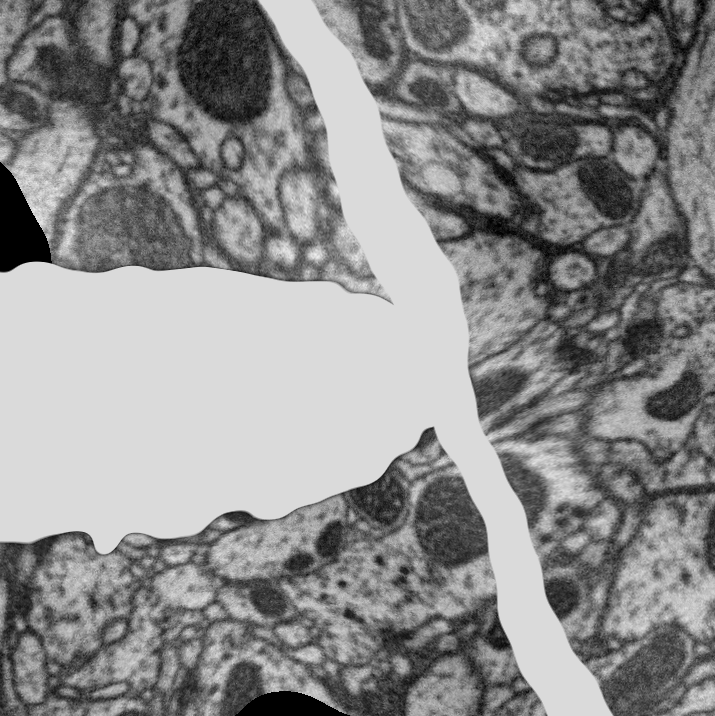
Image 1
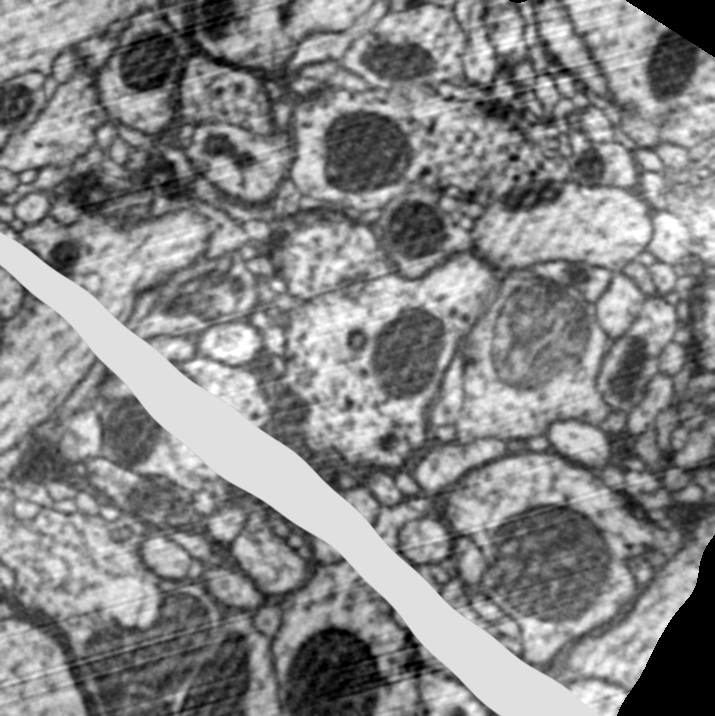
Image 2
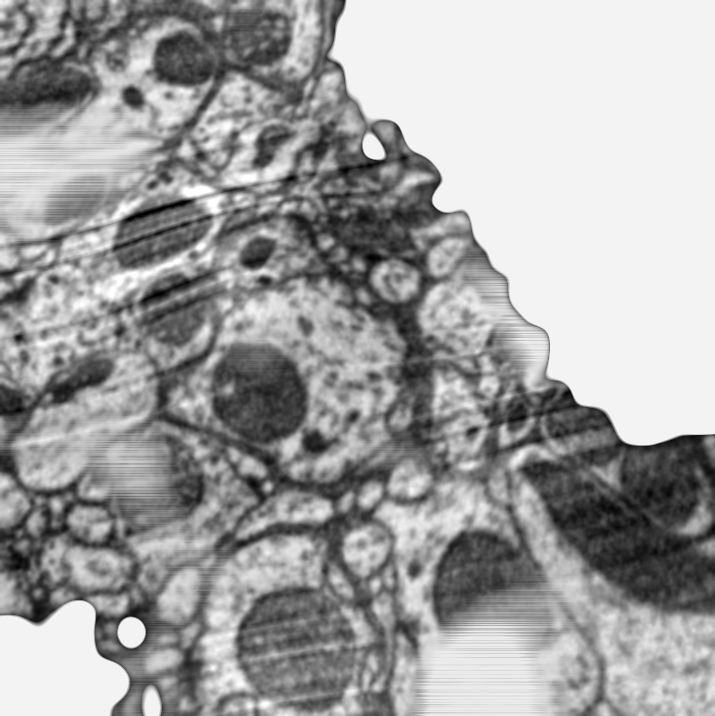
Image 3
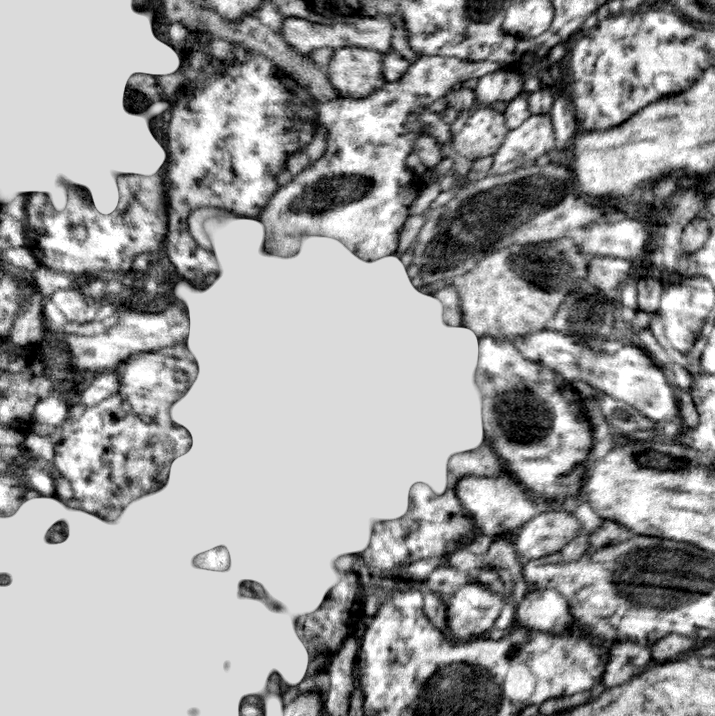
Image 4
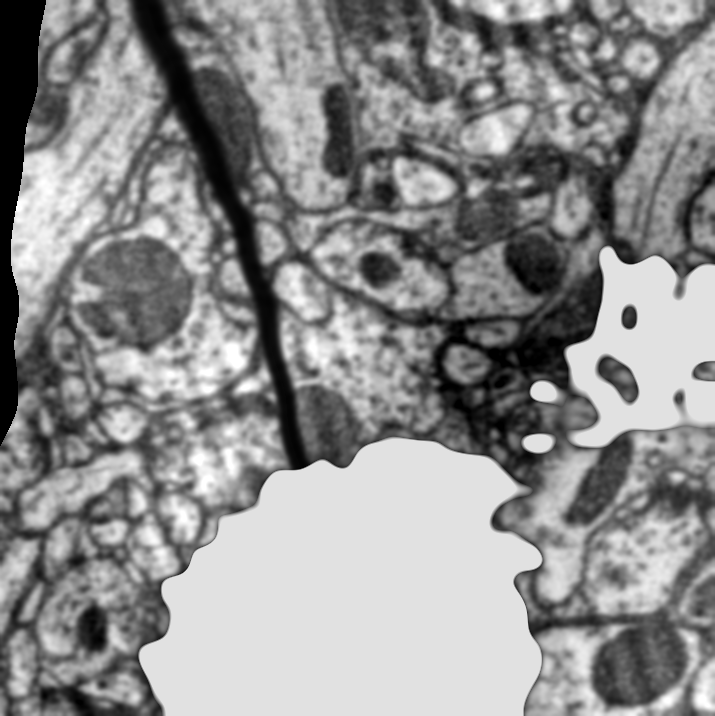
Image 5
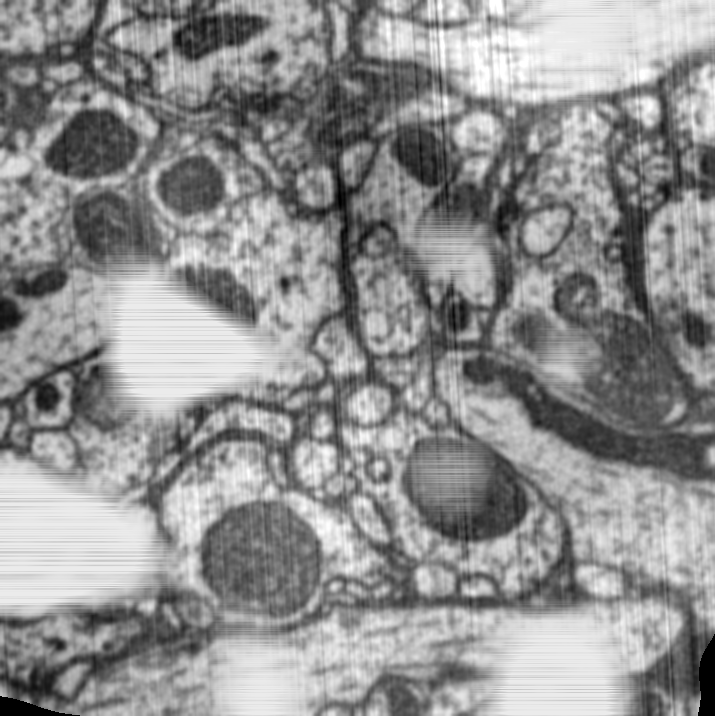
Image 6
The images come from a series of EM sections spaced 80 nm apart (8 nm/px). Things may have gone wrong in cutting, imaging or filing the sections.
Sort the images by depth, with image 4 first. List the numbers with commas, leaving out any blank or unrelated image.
4, 5, 6, 1, 3, 2

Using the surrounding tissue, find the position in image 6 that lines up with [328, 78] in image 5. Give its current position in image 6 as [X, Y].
[549, 399]

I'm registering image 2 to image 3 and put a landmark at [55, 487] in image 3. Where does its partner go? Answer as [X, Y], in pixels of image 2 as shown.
[623, 257]

